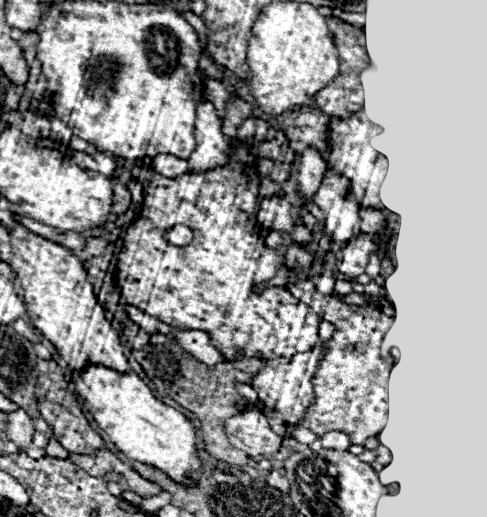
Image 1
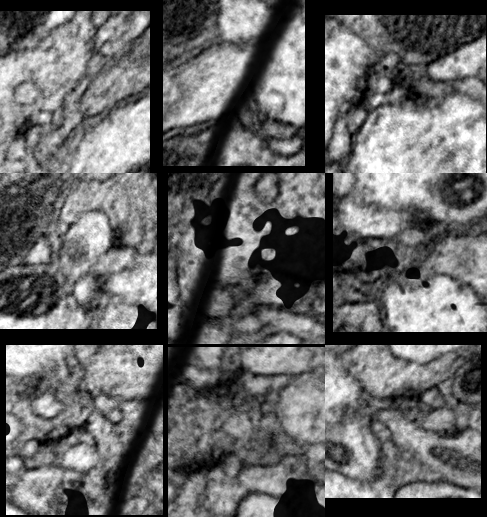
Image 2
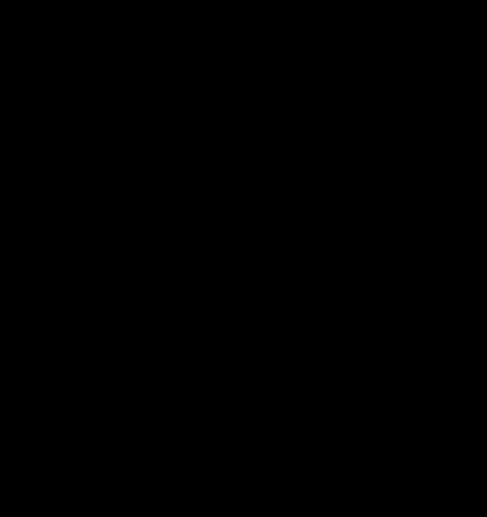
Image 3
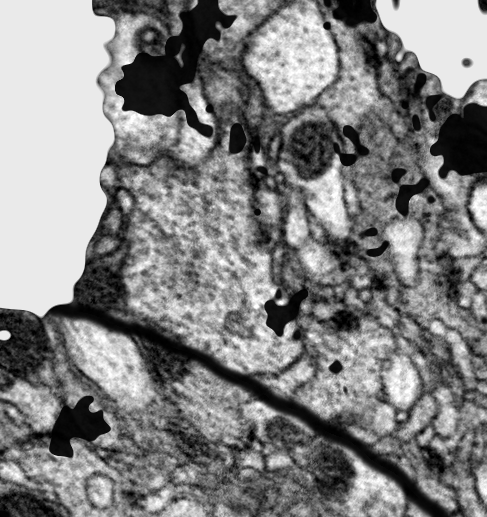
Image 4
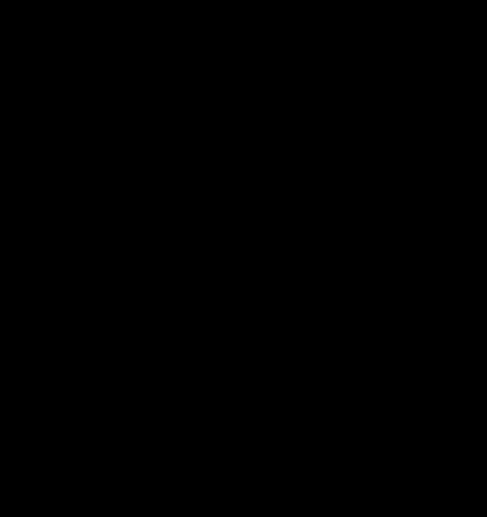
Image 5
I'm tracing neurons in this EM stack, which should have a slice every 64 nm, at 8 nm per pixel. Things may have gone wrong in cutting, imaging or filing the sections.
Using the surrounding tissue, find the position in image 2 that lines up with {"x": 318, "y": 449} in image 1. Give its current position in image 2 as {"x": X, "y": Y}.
{"x": 65, "y": 300}

